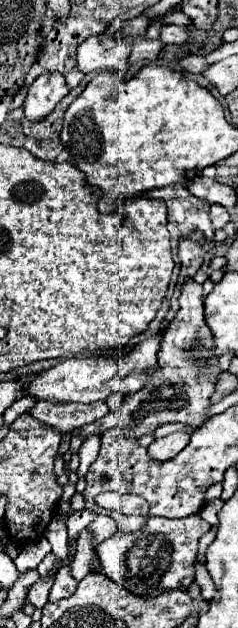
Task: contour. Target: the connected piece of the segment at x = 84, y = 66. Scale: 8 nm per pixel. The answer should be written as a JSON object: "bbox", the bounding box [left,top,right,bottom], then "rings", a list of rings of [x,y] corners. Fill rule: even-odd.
{"bbox":[78,35,132,75],"rings":[[[92,35],[78,47],[78,69],[82,73],[116,71],[124,75],[128,71],[130,51],[132,47],[120,43],[116,35]]]}

